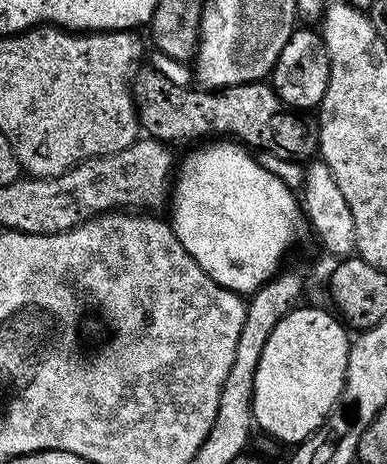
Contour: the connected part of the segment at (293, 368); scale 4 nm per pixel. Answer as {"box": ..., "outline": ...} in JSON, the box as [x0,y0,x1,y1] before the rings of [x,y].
{"box":[253,307,352,447],"outline":[[[295,307],[284,315],[272,328],[256,367],[253,424],[289,447],[308,440],[342,397],[352,337],[327,309]]]}

